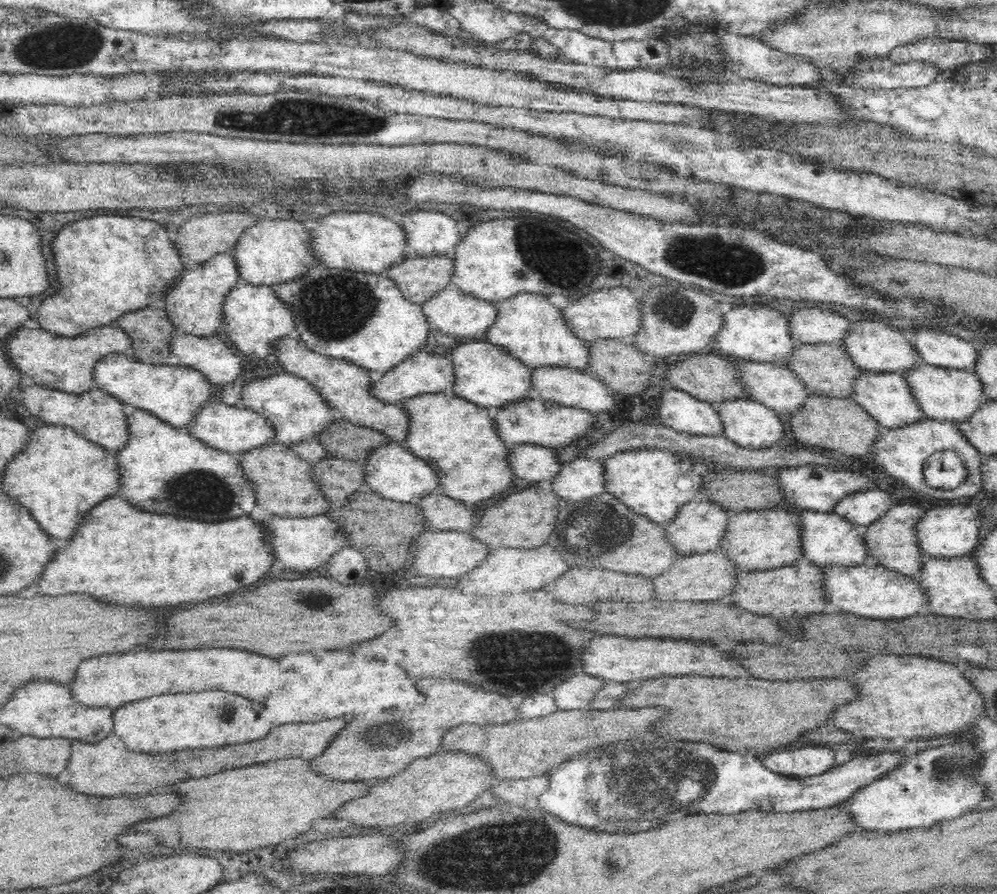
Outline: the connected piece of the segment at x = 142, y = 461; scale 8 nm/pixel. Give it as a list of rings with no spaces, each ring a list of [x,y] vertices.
[[[142,409],[127,411],[128,442],[116,452],[116,463],[120,470],[120,492],[130,504],[146,512],[172,514],[178,518],[202,520],[202,522],[224,522],[238,516],[249,516],[257,506],[252,483],[244,477],[239,463],[240,453],[222,452],[206,446],[188,432],[188,428],[175,428],[160,420],[151,412]]]

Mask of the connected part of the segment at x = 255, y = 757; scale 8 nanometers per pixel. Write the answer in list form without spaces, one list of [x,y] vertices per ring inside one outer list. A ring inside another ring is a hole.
[[[342,718],[334,720],[322,720],[314,724],[282,724],[274,726],[268,736],[262,740],[246,742],[246,744],[234,744],[226,748],[196,748],[196,750],[182,750],[182,752],[130,752],[124,748],[122,740],[114,734],[106,736],[97,743],[85,743],[80,740],[71,740],[72,758],[68,760],[66,770],[70,772],[70,788],[76,792],[92,794],[92,796],[132,796],[132,794],[144,794],[158,786],[174,784],[188,778],[198,778],[230,768],[260,764],[272,758],[304,758],[312,760],[320,756],[330,744],[330,740],[344,728]]]

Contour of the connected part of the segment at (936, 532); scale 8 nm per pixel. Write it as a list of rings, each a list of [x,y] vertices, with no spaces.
[[[964,501],[961,503],[946,503],[944,508],[932,503],[924,510],[922,518],[916,520],[916,543],[920,547],[920,561],[934,557],[954,558],[954,556],[970,555],[978,546],[978,535],[981,527],[981,514],[978,507]]]

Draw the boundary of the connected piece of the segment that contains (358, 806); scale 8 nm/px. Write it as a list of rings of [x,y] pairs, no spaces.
[[[446,752],[420,758],[414,760],[404,772],[376,784],[366,796],[346,802],[334,818],[348,818],[354,826],[398,826],[406,820],[422,822],[434,814],[468,806],[474,798],[488,790],[488,782],[494,778],[490,770],[488,764],[464,752]]]

